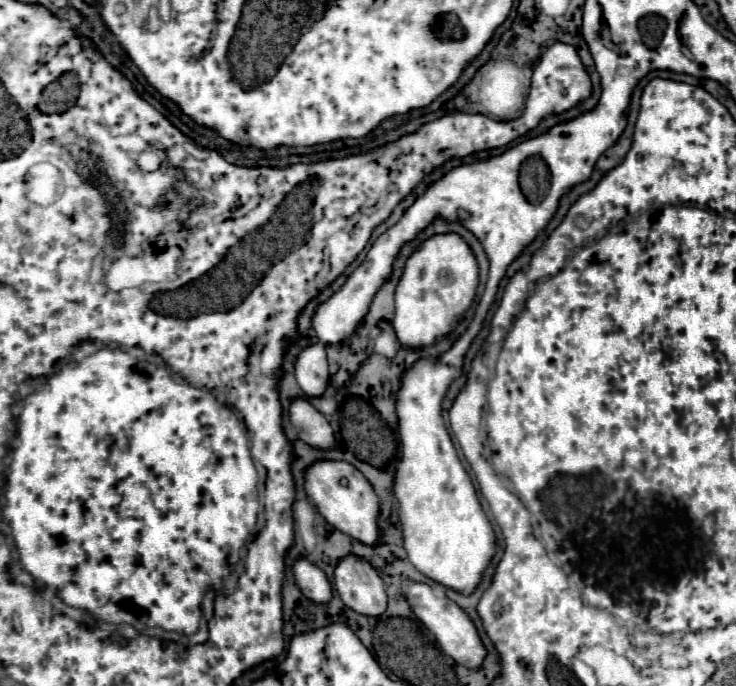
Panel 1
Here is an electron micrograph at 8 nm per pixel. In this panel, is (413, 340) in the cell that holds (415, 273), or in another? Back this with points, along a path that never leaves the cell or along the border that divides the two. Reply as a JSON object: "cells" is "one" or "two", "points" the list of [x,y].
{"cells":"one","points":[[400,296]]}

